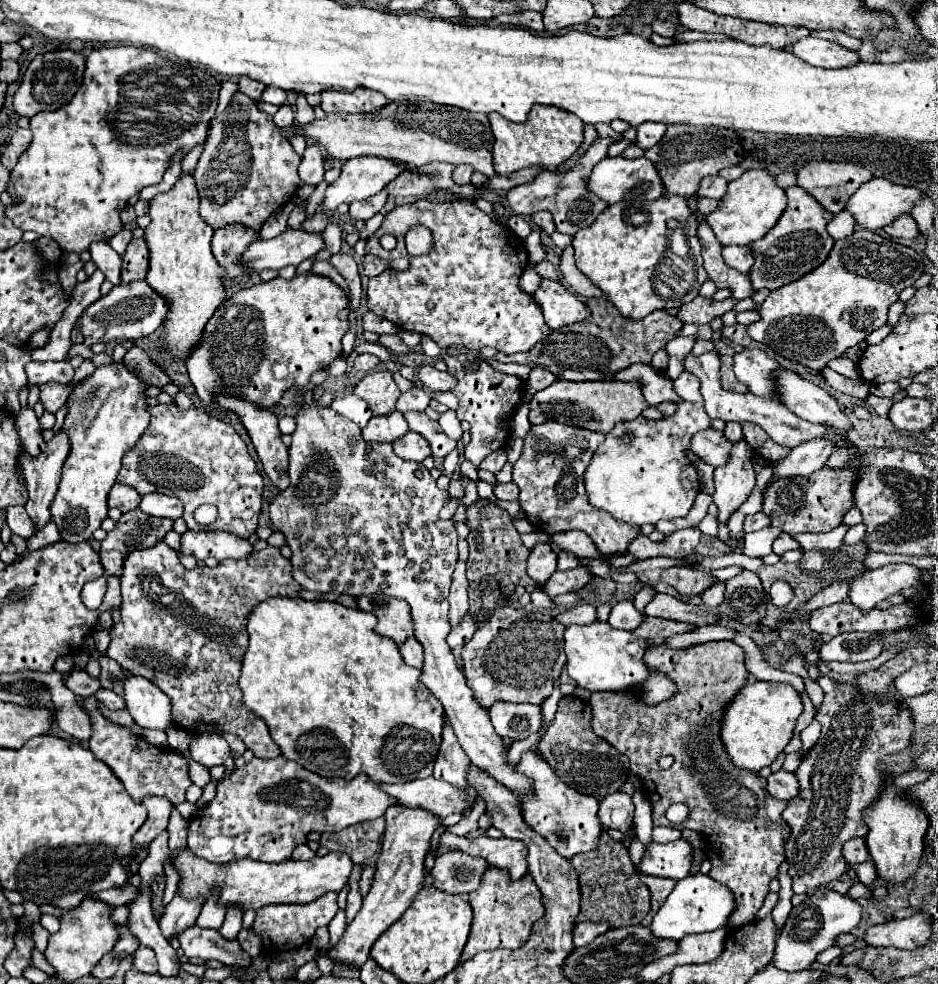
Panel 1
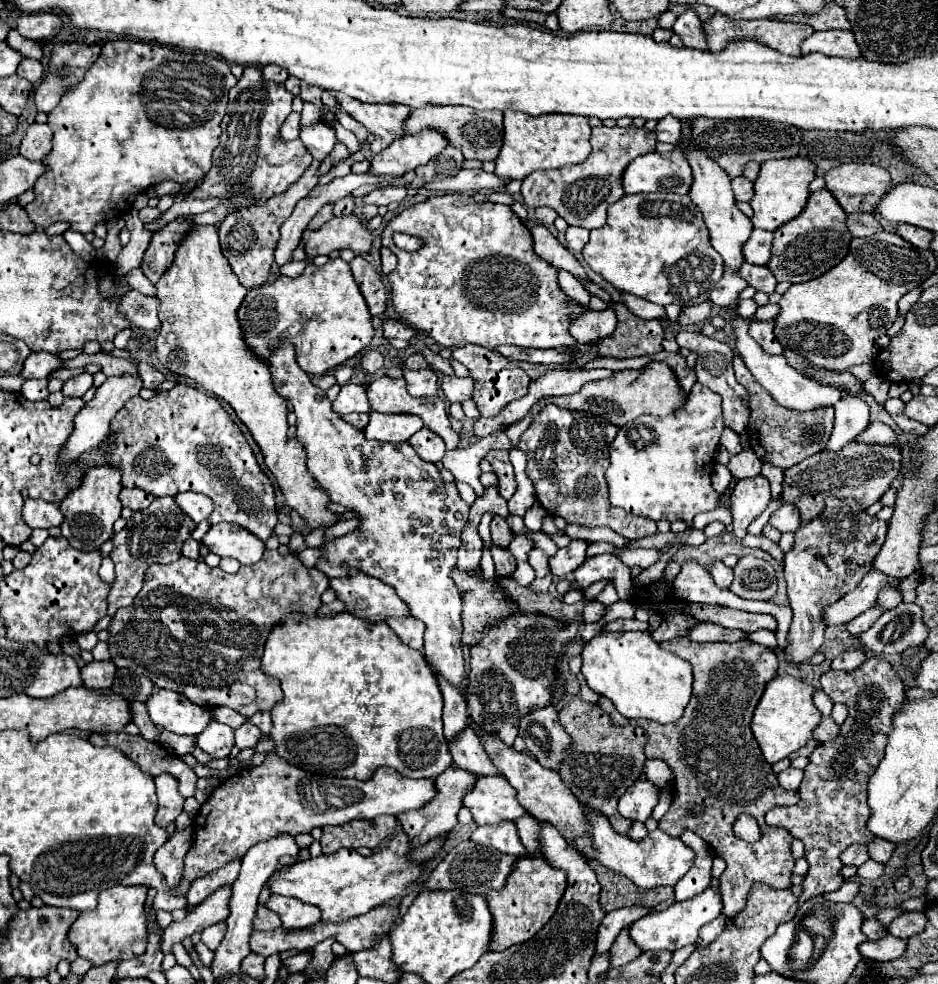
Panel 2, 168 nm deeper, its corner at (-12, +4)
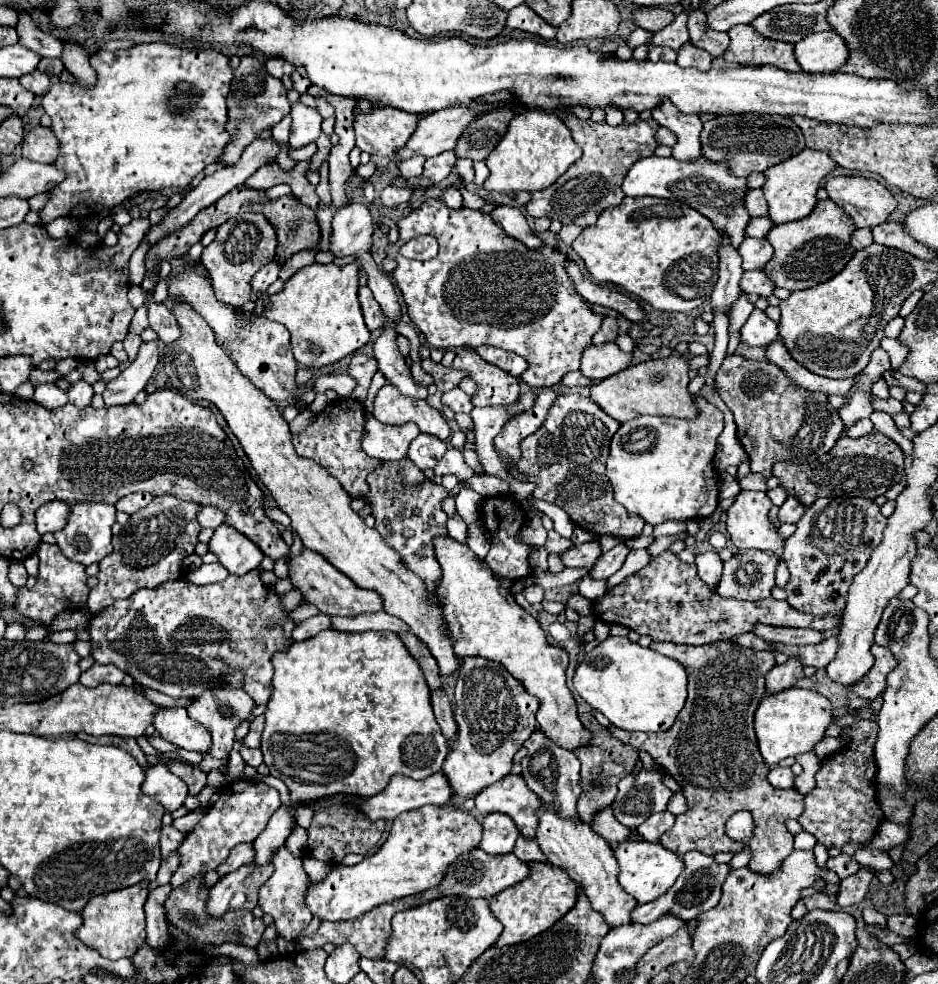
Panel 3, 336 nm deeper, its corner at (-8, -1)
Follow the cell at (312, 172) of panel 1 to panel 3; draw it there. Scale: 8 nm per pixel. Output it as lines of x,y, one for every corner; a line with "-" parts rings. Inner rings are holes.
294,102
290,104
290,116
292,116
292,132
288,146
302,148
320,136
322,116
316,112
316,108
306,106
302,102

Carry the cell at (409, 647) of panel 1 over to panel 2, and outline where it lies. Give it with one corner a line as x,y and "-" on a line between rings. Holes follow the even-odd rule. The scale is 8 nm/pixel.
406,617
406,619
388,619
388,625
396,631
396,635
400,637
400,641
416,651
422,651
422,643
424,643
424,623
414,619
414,617

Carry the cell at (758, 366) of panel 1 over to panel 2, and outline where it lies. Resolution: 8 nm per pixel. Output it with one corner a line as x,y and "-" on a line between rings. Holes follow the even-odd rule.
754,319
748,333
754,337
754,341
758,341
758,343
762,345
764,353
780,355
780,353
782,353
782,345
776,341
776,337
774,337
772,331
774,331
774,321
764,323
764,321
756,321
756,319

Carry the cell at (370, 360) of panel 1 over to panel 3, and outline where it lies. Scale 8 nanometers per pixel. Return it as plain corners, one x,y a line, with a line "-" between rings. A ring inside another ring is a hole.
354,354
352,356
352,362
348,366
348,374
358,382
356,390
352,392
352,398
356,398
360,402
366,400
366,392
368,392
370,380
376,374
376,370
378,370
378,364
376,364
374,358
370,358
366,354

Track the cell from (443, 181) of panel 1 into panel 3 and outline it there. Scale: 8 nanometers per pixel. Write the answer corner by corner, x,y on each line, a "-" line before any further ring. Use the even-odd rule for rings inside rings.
454,150
450,152
443,152
438,156
432,156
432,158
426,158
426,164
424,164
424,176
434,182
434,184
440,184
448,174
450,170
454,168
456,164
456,154

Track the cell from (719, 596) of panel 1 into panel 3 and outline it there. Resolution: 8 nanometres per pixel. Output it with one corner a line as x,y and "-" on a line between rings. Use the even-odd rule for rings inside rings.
702,552
696,554
696,566
698,566
698,576
712,588
716,588
720,576
722,576
722,560
718,552

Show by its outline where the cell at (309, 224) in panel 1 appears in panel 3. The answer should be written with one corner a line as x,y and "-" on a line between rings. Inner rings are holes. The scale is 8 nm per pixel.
302,250
302,252
294,254
294,256
284,264
284,270
280,270
278,278
280,278
280,280
288,280
296,270
300,270
300,268
312,264
312,262
314,262
314,256
316,256
316,250

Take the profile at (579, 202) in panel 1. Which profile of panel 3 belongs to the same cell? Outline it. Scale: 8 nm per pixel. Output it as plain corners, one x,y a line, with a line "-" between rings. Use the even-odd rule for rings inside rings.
570,112
564,114
562,122
570,128
574,140
582,144
584,156
572,168
568,168
568,172
562,174
550,188
534,192
530,204
526,206
526,212
532,218
548,216
550,220
560,220
562,224
578,224
586,228
596,224
602,210
606,210
608,206
618,206
624,200
622,180
634,162
654,154
658,146
658,142
654,142
656,130
660,126
654,118
638,118
632,124
622,122
618,126
610,126
608,122
580,120

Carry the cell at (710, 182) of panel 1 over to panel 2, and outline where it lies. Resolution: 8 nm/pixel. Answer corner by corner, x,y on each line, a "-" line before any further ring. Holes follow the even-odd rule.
734,177
732,179
732,191
736,201
750,201
752,199
752,181
748,181
746,177

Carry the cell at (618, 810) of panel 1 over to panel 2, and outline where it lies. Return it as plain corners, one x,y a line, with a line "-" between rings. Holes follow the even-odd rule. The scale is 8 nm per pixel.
636,781
618,801
618,811
630,821
646,821
658,803
658,787
650,781

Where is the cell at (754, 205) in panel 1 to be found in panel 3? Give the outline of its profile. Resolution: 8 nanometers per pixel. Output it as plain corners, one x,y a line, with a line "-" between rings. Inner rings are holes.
804,148
800,154
768,168
764,172
766,184
762,190
764,190
764,196
768,198
770,220
774,224
784,224
784,222
792,222
792,220
800,220
808,216
818,202
816,192
818,192
822,178
826,178
834,168
836,168
836,162
828,156
828,152
818,152
810,148

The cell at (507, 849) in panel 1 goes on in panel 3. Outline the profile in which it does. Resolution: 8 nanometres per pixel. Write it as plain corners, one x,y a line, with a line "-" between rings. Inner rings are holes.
492,812
484,818
484,834
480,848
488,854
508,854
514,848
516,838
520,836
516,824
500,812

